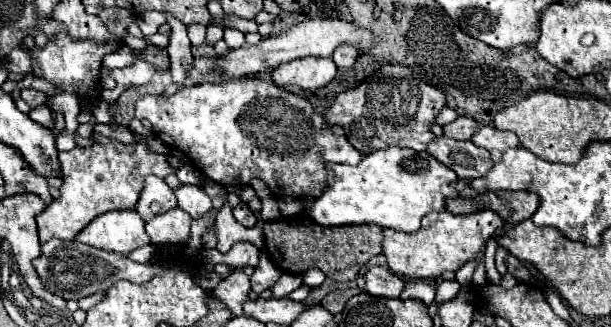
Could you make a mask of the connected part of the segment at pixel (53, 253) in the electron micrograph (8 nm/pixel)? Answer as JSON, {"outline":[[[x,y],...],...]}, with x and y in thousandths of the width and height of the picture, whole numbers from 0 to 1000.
{"outline":[[[85,728],[72,740],[69,777],[52,807],[59,820],[62,850],[75,875],[75,887],[105,917],[131,917],[164,887],[177,887],[193,856],[213,856],[213,862],[232,869],[252,838],[259,838],[262,826],[259,807],[226,807],[193,771],[154,758],[124,734],[98,734],[98,728]]]}

